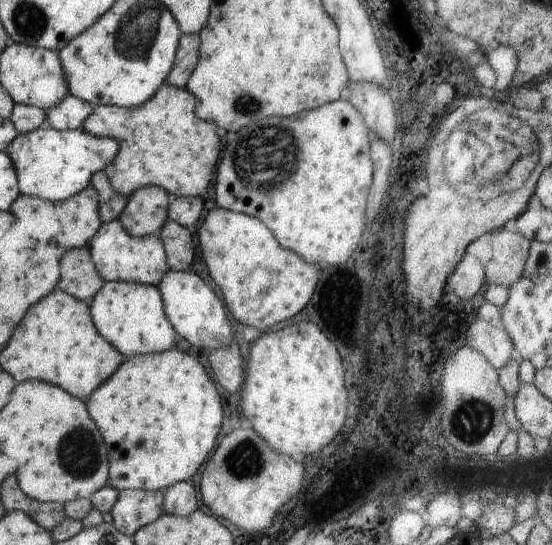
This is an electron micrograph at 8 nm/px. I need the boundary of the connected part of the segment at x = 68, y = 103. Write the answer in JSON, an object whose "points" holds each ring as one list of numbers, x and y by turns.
{"points":[[69,94,62,102,46,110,46,125,61,131,82,129,92,111,92,105]]}

